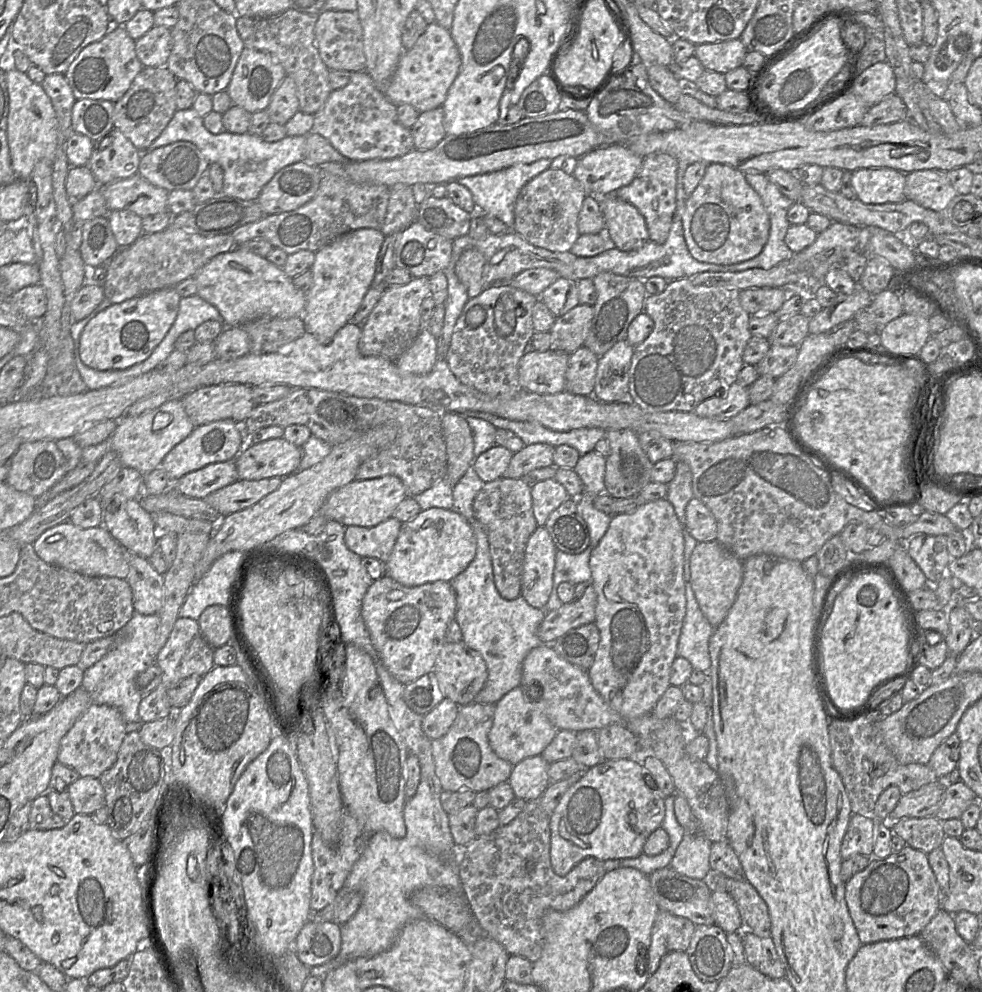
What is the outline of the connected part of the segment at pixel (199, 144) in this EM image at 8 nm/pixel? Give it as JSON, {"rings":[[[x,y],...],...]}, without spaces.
{"rings":[[[190,107],[185,110],[176,110],[166,128],[151,143],[147,151],[178,141],[190,142],[199,149],[210,164],[217,163],[222,167],[224,179],[220,195],[255,201],[262,188],[278,171],[297,162],[306,161],[306,137],[307,135],[286,136],[282,140],[269,143],[263,141],[258,135],[248,133],[234,134],[223,131],[212,134],[204,127],[203,118]]]}

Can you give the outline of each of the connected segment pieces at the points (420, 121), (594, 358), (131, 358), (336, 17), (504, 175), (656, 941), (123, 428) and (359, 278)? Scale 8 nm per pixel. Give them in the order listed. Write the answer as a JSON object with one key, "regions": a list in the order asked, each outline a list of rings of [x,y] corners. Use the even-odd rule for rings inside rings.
{"regions":[[[[442,107],[419,114],[410,129],[416,150],[425,151],[432,149],[446,137],[443,119],[444,111]]],[[[584,345],[569,355],[566,389],[577,395],[592,395],[599,357]]],[[[170,287],[112,304],[83,329],[79,345],[82,363],[89,368],[106,371],[126,369],[145,361],[174,323],[180,300],[175,288]]],[[[321,11],[314,29],[316,48],[329,70],[365,71],[363,30],[356,11]]],[[[541,159],[531,164],[517,164],[496,172],[462,177],[457,179],[457,183],[465,186],[471,192],[478,212],[499,219],[508,227],[509,231],[514,231],[514,207],[520,190],[530,180],[550,169],[551,162],[550,159]]],[[[659,910],[655,918],[647,952],[648,972],[652,975],[669,952],[686,951],[696,925],[687,918]]],[[[171,400],[138,416],[122,416],[109,438],[109,449],[118,455],[123,467],[133,468],[142,475],[147,475],[160,467],[164,457],[177,444],[187,438],[194,429],[195,426],[187,416],[182,401]],[[159,413],[169,413],[172,416],[172,421],[162,431],[156,432],[153,430],[153,424],[155,417]]],[[[362,228],[343,234],[315,253],[311,267],[313,281],[306,293],[306,305],[302,314],[305,331],[311,333],[319,343],[328,345],[335,334],[346,324],[350,323],[360,307],[364,296],[371,287],[374,277],[376,260],[384,241],[384,235],[375,229]]]]}

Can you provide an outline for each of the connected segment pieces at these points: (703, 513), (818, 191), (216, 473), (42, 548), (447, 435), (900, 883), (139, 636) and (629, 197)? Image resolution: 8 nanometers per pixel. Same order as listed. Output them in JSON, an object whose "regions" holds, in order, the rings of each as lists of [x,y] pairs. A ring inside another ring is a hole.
{"regions":[[[[693,497],[686,506],[686,527],[697,542],[717,539],[717,524],[712,512],[699,499]]],[[[821,184],[802,185],[800,202],[811,212],[824,215],[832,222],[841,222],[854,226],[876,226],[894,235],[902,235],[914,222],[921,222],[929,229],[930,236],[960,232],[947,218],[944,211],[935,212],[924,208],[914,201],[905,199],[900,203],[864,204],[858,198],[848,199],[839,192],[831,192]]],[[[235,460],[209,464],[190,472],[171,482],[171,488],[177,492],[197,499],[204,499],[209,494],[239,480]]],[[[63,522],[46,530],[33,543],[37,556],[47,564],[90,577],[116,577],[126,579],[129,565],[124,558],[125,549],[104,526],[80,528]]],[[[446,412],[441,420],[447,452],[445,478],[454,487],[475,459],[473,433],[462,415]]],[[[906,845],[899,852],[892,852],[884,859],[871,857],[867,867],[855,873],[845,883],[845,901],[860,942],[869,944],[919,935],[941,909],[942,896],[927,854]]],[[[134,610],[131,620],[114,634],[114,643],[109,652],[94,665],[84,670],[81,687],[91,696],[92,704],[109,705],[119,710],[126,724],[127,733],[140,731],[143,722],[140,721],[138,709],[143,698],[136,685],[136,677],[139,673],[148,669],[155,663],[157,651],[157,631],[160,627],[160,614],[142,615]]],[[[652,153],[643,158],[639,173],[633,181],[615,192],[615,196],[630,203],[644,217],[649,239],[663,244],[669,235],[676,210],[678,160],[666,153]]]]}

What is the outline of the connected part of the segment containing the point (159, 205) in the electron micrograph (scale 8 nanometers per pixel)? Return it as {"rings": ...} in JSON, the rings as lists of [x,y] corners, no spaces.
{"rings":[[[139,173],[122,180],[108,184],[98,185],[108,208],[113,210],[128,210],[141,218],[168,212],[168,192],[157,187]]]}

